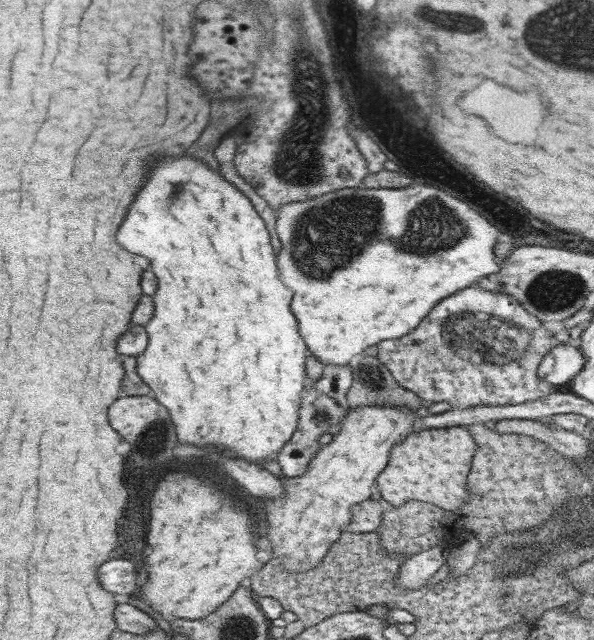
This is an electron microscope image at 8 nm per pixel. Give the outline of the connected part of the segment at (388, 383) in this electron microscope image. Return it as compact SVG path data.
M366 355L360 364L372 364L378 366L370 368L370 372L358 371L354 368L351 371L352 382L346 393L347 404L350 409L359 406L402 406L408 407L411 411L418 410L424 402L412 391L401 387L390 376L388 370L380 366L380 361L375 356Z

